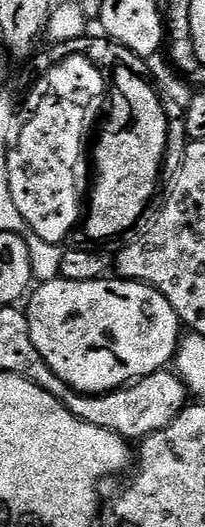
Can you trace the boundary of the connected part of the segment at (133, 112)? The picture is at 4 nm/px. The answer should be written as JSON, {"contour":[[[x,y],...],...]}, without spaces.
{"contour":[[[125,73],[112,76],[112,94],[123,102],[123,106],[114,110],[115,120],[123,122],[123,126],[104,127],[98,138],[98,147],[92,150],[92,166],[98,169],[98,175],[95,178],[93,175],[92,189],[88,194],[88,213],[84,218],[84,234],[87,239],[106,238],[106,234],[118,234],[118,230],[122,230],[122,226],[130,226],[130,222],[143,221],[142,202],[150,198],[150,186],[154,186],[154,170],[158,170],[158,157],[162,153],[162,134],[166,134],[166,126],[162,126],[162,110],[158,110],[158,102],[154,102],[159,94],[157,89],[146,90],[138,78]]]}

